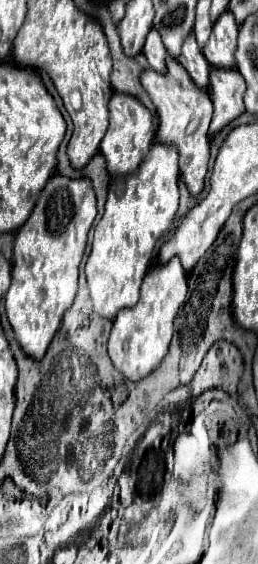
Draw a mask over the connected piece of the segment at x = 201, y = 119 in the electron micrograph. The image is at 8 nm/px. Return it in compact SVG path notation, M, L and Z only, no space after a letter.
M173 58L167 60L167 74L159 74L149 68L143 72L141 82L159 114L157 140L177 148L179 176L187 184L191 196L199 196L201 190L205 188L205 174L207 174L207 160L209 160L207 128L213 114L213 102L207 90L197 88L187 76L187 72L183 72L183 66L179 66L179 62Z

